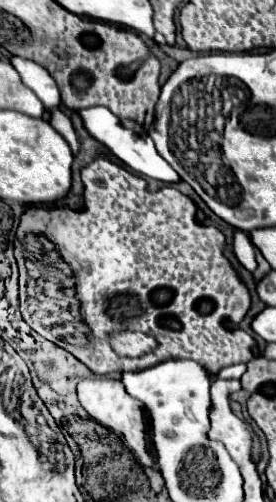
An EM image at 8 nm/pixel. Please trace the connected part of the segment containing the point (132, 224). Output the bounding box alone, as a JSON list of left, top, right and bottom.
[17,159,257,375]

